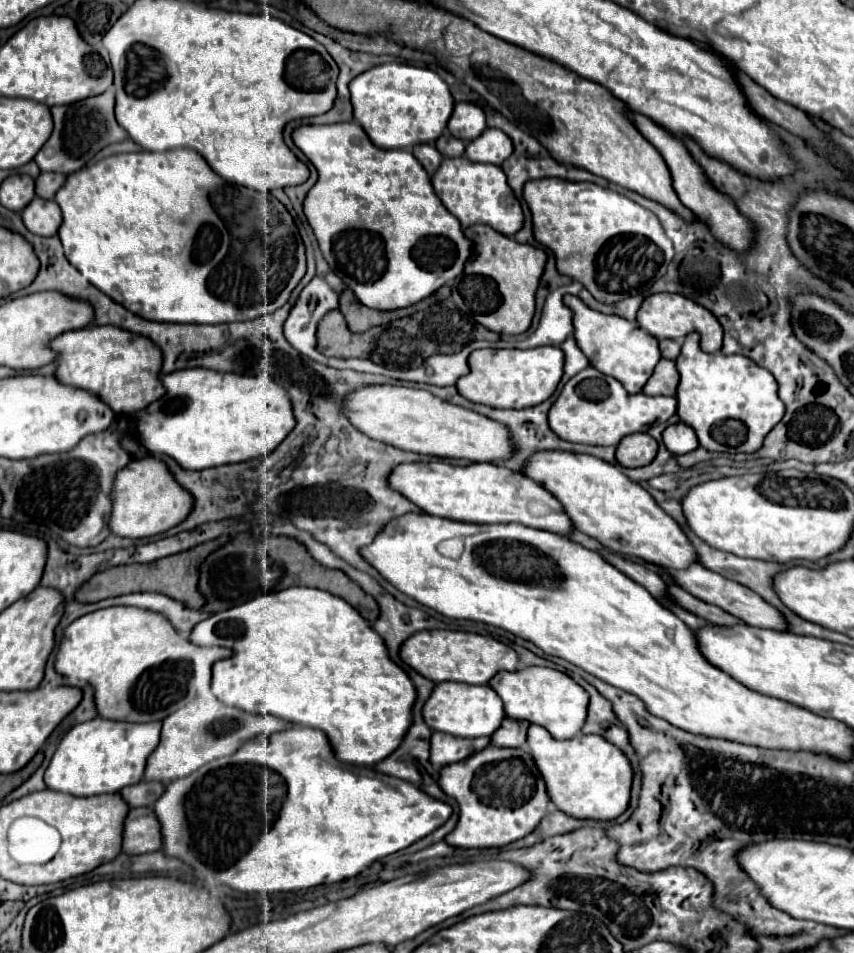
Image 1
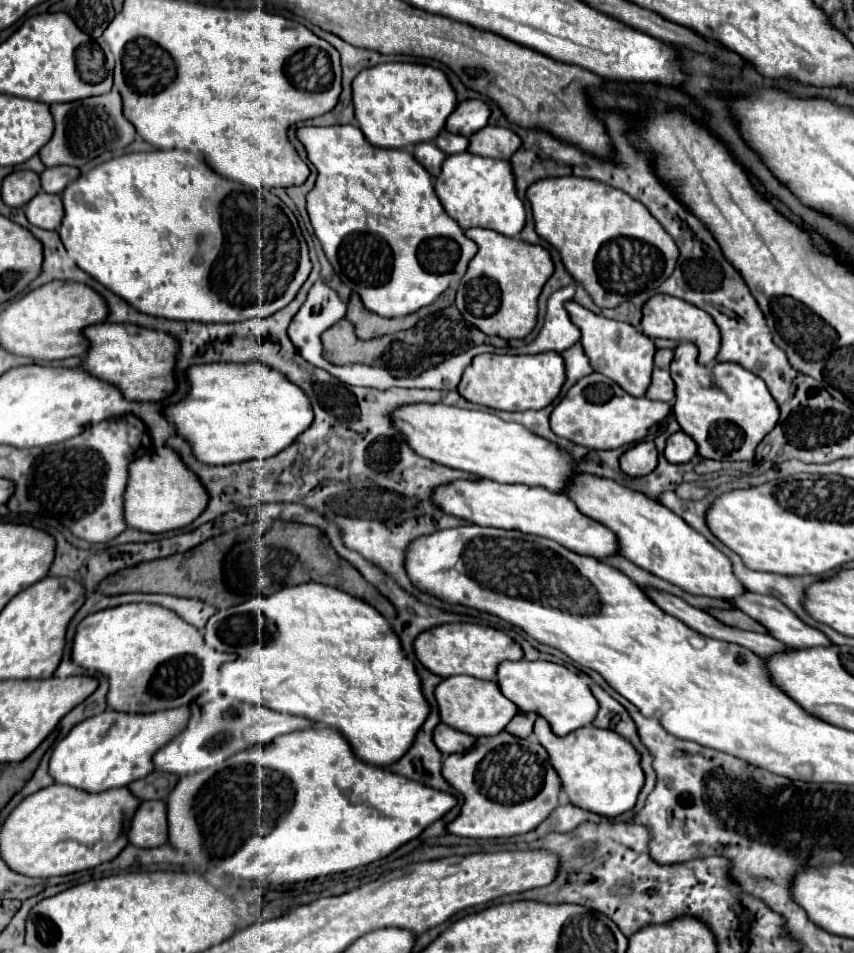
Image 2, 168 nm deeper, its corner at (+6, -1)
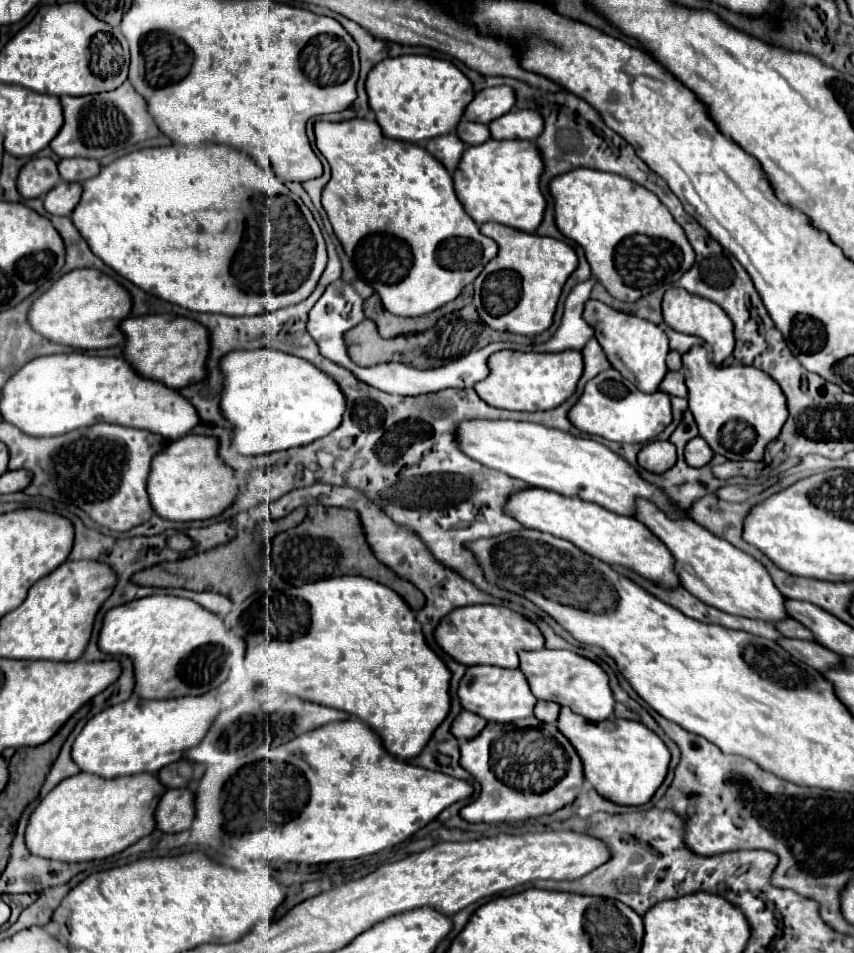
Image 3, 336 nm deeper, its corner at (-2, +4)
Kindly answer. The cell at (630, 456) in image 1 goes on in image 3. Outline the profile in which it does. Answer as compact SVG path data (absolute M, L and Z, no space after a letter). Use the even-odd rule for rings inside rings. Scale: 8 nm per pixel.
M670 441L646 443L638 453L638 465L652 473L668 471L670 467L674 467L676 459L678 459L676 447Z

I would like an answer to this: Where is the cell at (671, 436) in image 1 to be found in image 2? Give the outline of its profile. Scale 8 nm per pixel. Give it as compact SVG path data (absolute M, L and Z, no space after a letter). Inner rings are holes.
M678 430L678 432L674 432L674 434L668 436L666 448L664 448L664 456L672 464L690 462L696 456L696 442L688 434L684 434L682 430Z

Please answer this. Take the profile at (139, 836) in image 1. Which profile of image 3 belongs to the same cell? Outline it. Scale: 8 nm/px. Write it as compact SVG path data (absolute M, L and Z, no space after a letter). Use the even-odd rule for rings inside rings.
M168 789L156 809L156 825L164 833L180 833L194 821L194 791Z

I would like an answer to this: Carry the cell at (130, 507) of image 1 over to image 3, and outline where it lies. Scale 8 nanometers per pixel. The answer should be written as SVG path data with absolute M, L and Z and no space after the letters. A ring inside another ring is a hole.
M186 435L152 459L148 495L154 511L170 521L202 521L226 511L240 493L240 477L218 455L218 439Z

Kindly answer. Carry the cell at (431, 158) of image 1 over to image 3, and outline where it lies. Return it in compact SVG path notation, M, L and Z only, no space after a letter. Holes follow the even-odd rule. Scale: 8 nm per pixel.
M448 133L448 135L440 135L428 141L426 149L440 161L444 163L444 167L454 173L458 167L458 161L466 149L466 143L462 139L458 139L456 133Z

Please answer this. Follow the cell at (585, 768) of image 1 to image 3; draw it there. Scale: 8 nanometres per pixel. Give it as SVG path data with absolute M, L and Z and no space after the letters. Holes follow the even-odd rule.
M562 707L558 727L582 757L586 781L590 781L590 785L612 803L646 805L668 773L670 751L666 743L638 721L618 719L612 715L606 721L592 723L570 711L570 707Z

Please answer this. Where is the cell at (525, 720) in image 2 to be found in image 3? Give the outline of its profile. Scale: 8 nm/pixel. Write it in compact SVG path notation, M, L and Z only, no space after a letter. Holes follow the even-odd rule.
M538 701L534 711L534 715L538 719L544 719L544 723L556 723L558 713L560 713L560 705L556 705L554 701Z

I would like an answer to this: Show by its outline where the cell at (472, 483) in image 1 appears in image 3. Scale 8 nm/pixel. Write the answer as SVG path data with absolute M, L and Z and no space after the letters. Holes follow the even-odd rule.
M536 487L514 493L506 503L506 511L524 527L538 529L554 537L564 537L566 541L582 549L586 555L592 555L608 565L622 565L626 569L632 569L644 579L652 579L652 583L660 585L662 589L680 587L672 553L656 535L652 535L652 531L644 523L638 523L638 519L622 517L594 503L576 497L562 497L558 493L550 493L546 489Z

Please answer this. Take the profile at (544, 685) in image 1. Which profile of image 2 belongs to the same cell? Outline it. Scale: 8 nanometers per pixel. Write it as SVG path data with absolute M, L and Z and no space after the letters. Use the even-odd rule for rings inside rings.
M502 662L498 666L496 682L502 694L512 700L520 712L534 712L536 716L542 716L556 736L566 736L578 728L588 726L598 712L598 702L584 682L584 676L574 674L554 662Z

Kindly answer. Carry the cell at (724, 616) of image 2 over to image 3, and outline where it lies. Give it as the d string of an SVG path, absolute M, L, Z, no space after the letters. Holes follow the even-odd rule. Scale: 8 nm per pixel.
M788 619L784 623L776 623L776 629L784 635L784 637L792 637L792 639L806 639L806 641L814 641L814 635L808 627L804 627L800 621L796 619Z

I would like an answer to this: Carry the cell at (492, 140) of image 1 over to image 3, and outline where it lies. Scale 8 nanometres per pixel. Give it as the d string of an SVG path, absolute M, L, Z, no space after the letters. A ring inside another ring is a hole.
M516 109L490 125L492 139L528 139L534 141L544 131L544 119L540 113L530 109Z

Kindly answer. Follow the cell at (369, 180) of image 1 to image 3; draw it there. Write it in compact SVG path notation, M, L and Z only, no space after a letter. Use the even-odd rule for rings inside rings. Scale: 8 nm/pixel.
M350 119L350 121L338 121L338 123L316 121L314 133L316 133L316 147L328 159L330 169L332 169L332 179L328 181L328 185L322 191L322 205L324 205L326 213L328 213L328 219L330 219L330 223L334 227L336 237L340 239L342 247L344 247L346 255L350 257L352 265L356 267L360 279L366 281L380 295L384 307L390 313L394 313L394 315L406 315L406 317L418 317L418 315L432 313L434 309L442 307L442 305L446 305L450 301L454 301L460 295L462 287L468 285L468 283L472 283L480 275L480 271L486 267L486 263L492 261L498 255L496 241L492 241L490 237L482 235L480 229L476 227L476 223L472 221L472 217L466 215L462 203L456 197L452 175L448 173L448 169L436 157L432 157L426 149L422 149L420 145L408 143L408 141L402 143L402 141L394 141L390 137L384 137L382 131L380 131L380 125L376 121L368 121L368 119Z

